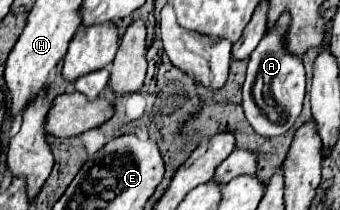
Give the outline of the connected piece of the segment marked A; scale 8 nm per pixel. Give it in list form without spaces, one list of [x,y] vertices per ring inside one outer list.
[[[265,34],[265,38],[259,42],[259,46],[253,50],[249,58],[249,68],[247,68],[247,78],[243,84],[243,110],[253,126],[253,130],[259,136],[271,138],[285,134],[295,120],[301,114],[303,108],[303,98],[305,98],[305,68],[303,62],[289,54],[283,48],[283,34]]]

